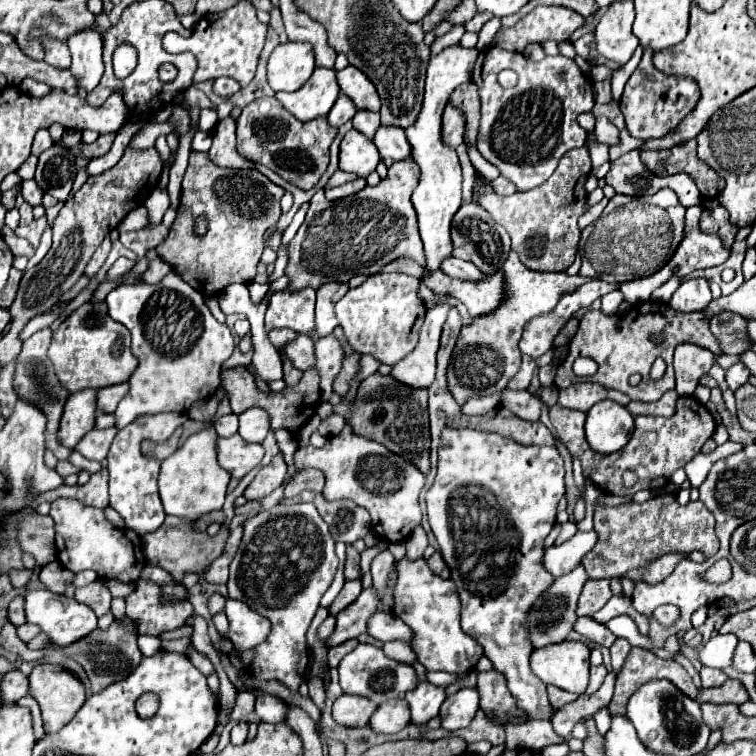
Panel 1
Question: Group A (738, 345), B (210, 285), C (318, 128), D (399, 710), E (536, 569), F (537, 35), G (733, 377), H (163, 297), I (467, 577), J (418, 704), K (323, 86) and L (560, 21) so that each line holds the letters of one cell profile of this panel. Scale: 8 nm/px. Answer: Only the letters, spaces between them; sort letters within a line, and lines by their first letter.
A
B
C
D
E I
F L
G
H
J
K

